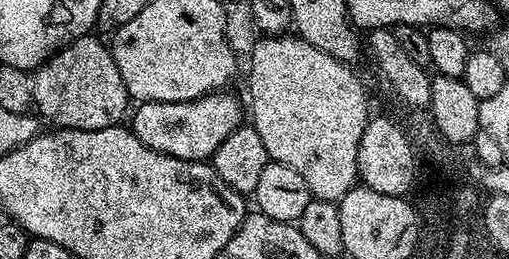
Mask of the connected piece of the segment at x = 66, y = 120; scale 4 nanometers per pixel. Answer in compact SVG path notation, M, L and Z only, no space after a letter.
M94 36L76 38L32 71L33 104L42 119L63 130L102 130L118 125L131 106L112 49Z

